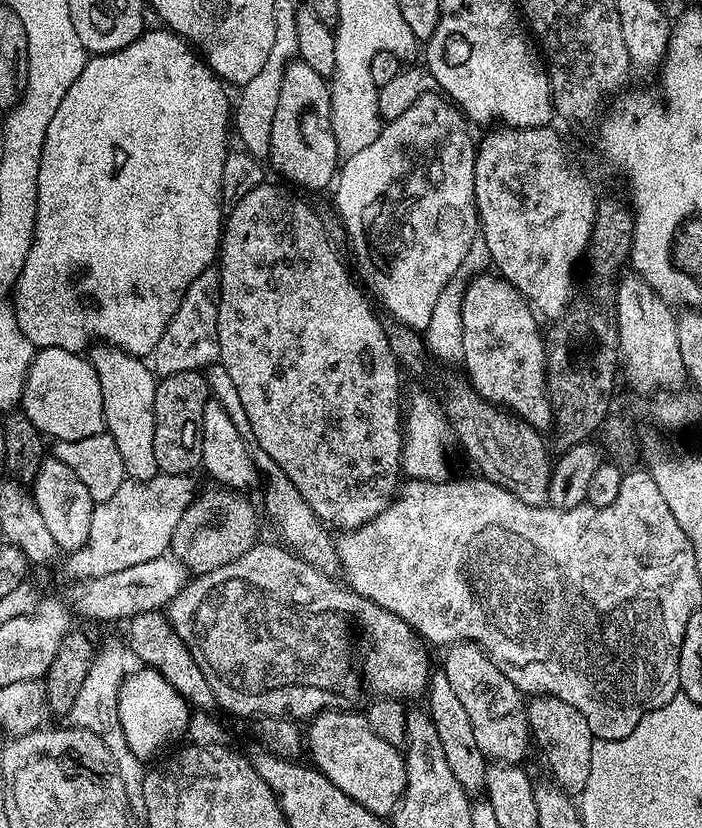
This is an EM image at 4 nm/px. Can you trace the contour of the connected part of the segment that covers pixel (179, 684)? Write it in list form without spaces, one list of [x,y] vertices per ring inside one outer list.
[[[163,611],[142,612],[137,616],[131,617],[127,621],[128,636],[126,635],[126,648],[140,659],[139,663],[146,668],[153,668],[178,694],[182,694],[189,705],[196,710],[212,710],[217,707],[214,694],[210,690],[210,682],[206,682],[206,674],[198,670],[198,662],[186,650],[186,646],[174,629],[172,623],[168,621],[167,615]]]

